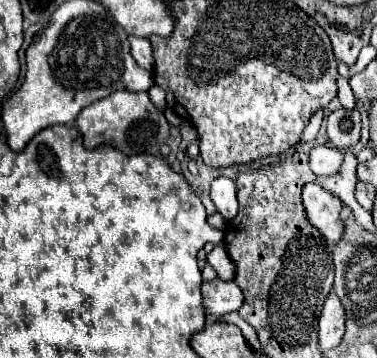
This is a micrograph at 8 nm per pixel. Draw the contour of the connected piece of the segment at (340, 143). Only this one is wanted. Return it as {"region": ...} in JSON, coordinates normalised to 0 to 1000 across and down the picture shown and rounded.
{"region":[[[894,304],[867,327],[867,383],[894,416],[920,416],[952,399],[958,332],[920,304]]]}

